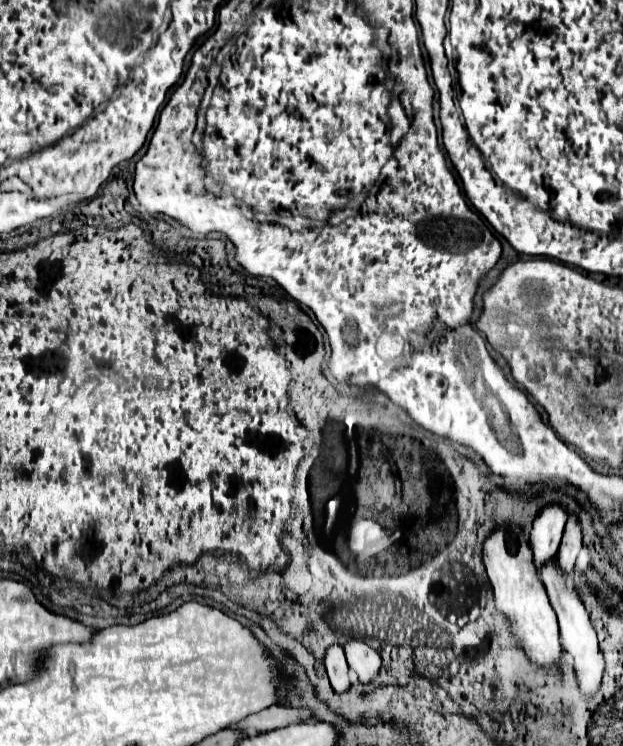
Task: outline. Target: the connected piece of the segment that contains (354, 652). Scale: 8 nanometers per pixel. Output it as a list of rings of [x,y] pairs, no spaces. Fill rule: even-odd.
[[[358,640],[348,642],[344,646],[344,652],[346,652],[348,666],[354,672],[354,676],[358,678],[358,682],[372,684],[380,672],[380,666],[382,666],[380,654],[372,646],[358,642]]]

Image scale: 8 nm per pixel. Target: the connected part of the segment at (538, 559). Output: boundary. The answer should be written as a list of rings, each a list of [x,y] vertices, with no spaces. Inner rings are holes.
[[[558,506],[544,508],[536,516],[530,532],[530,548],[534,554],[534,566],[538,572],[552,556],[556,556],[566,518],[568,518],[566,512]]]

